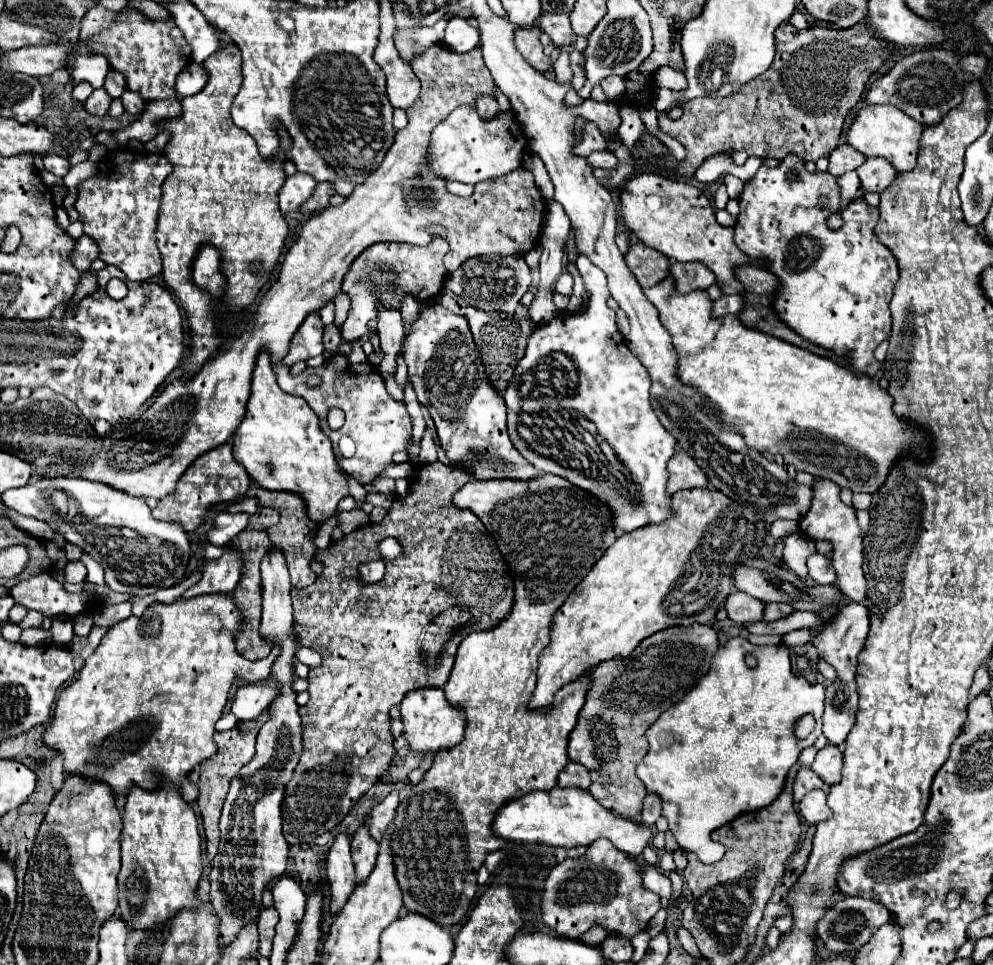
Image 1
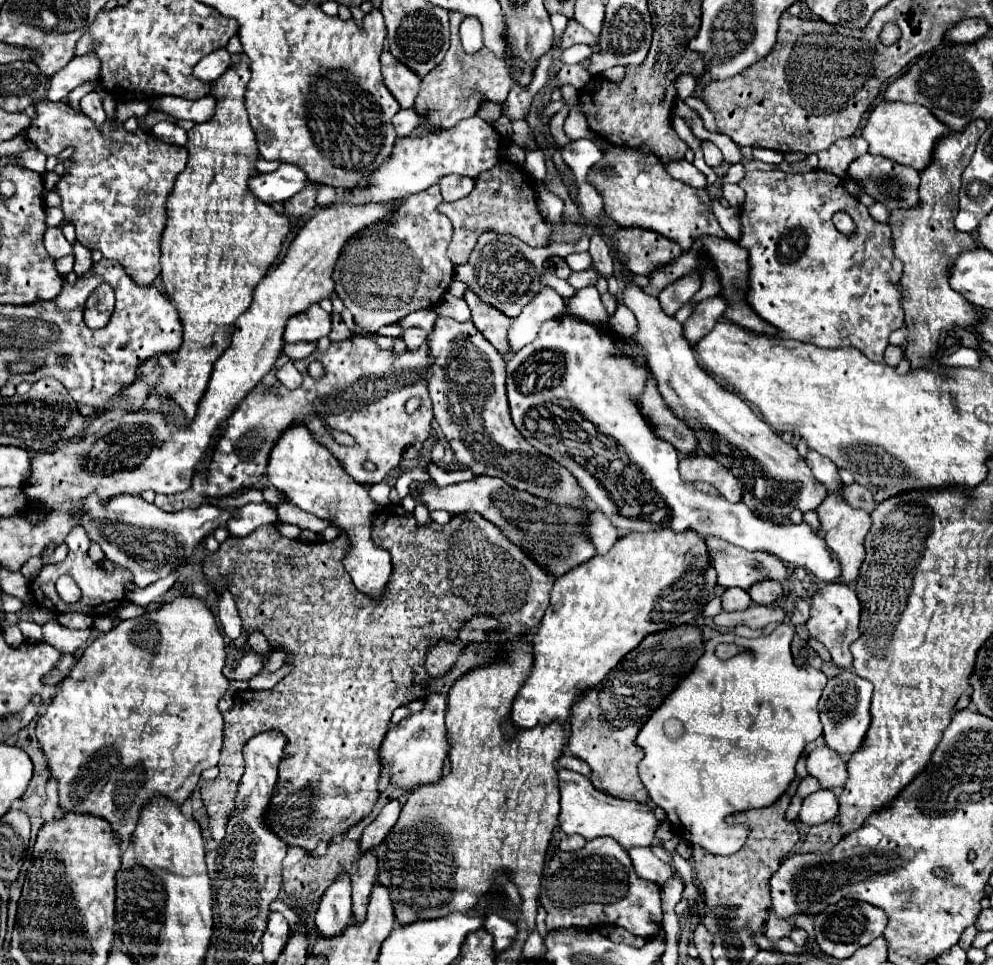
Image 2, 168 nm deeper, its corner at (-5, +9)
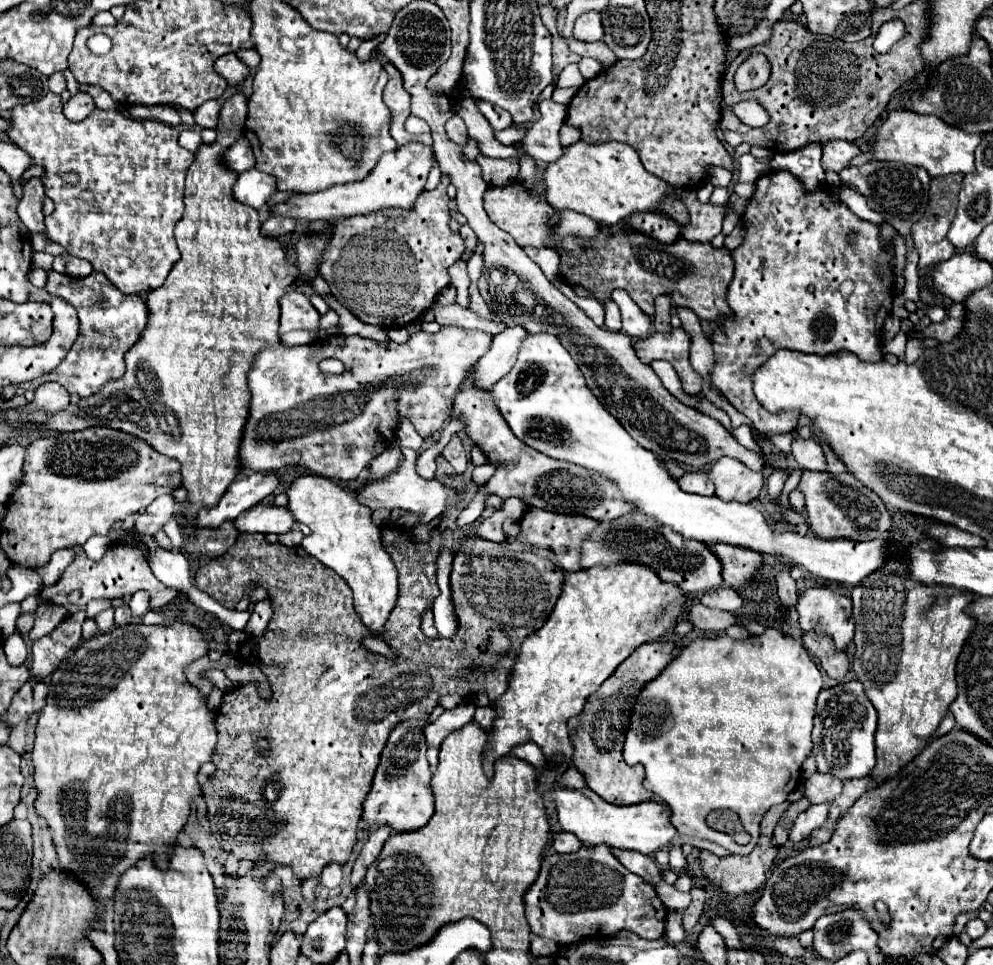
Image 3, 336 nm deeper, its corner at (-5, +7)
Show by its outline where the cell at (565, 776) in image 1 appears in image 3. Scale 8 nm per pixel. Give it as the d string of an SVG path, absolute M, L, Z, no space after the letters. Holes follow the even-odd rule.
M568 767L566 773L562 775L560 783L566 785L566 787L572 787L572 789L582 789L586 785L586 779L584 779L584 775L576 767Z

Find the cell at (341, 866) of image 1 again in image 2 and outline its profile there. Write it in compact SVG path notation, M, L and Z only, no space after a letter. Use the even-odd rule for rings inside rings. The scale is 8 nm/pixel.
M342 873L320 899L320 905L314 917L316 935L336 937L344 933L344 929L350 925L350 915L352 915L350 877Z

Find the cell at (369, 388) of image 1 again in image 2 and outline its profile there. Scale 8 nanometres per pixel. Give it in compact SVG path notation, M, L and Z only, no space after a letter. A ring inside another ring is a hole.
M348 337L344 341L334 341L326 351L314 351L310 357L292 361L302 373L304 383L290 391L282 387L276 379L276 371L290 361L290 357L280 351L276 365L264 379L252 389L236 411L228 417L224 435L214 447L212 461L207 471L199 469L192 485L184 493L176 495L156 495L154 505L166 513L174 513L188 507L200 507L208 503L206 495L220 497L240 491L248 477L262 477L268 465L268 453L276 443L276 437L290 429L292 425L304 423L312 437L320 441L344 467L344 471L354 477L358 483L376 481L380 483L402 459L402 451L416 441L426 441L432 431L432 401L428 395L428 379L432 375L432 357L428 353L428 343L422 343L416 351L406 351L400 357L394 357L392 351L380 349L374 339L368 337ZM320 361L324 367L322 379L312 379L308 375L308 365ZM418 397L420 407L414 413L406 413L406 401ZM332 431L342 431L352 435L354 445L340 445L334 441ZM370 461L376 465L374 471L366 471L364 463Z

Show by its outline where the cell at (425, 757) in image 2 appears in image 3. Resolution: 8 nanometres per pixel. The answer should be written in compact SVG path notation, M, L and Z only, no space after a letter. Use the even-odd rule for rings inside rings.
M396 725L388 737L388 743L380 755L380 763L374 775L374 783L372 783L372 791L368 793L366 801L364 801L364 825L370 829L376 829L378 825L390 825L394 831L402 833L402 831L414 831L420 829L428 823L428 819L434 813L434 793L432 793L432 771L430 771L430 763L426 759L426 737L422 727L404 727L404 725Z

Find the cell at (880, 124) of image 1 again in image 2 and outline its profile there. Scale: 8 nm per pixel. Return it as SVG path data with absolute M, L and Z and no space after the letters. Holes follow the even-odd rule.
M892 101L878 103L870 113L866 127L862 129L862 137L870 145L868 149L870 155L882 155L900 165L910 165L916 171L922 171L932 163L934 145L938 143L938 139L950 133L952 129L940 123L926 107L918 103L892 103Z

